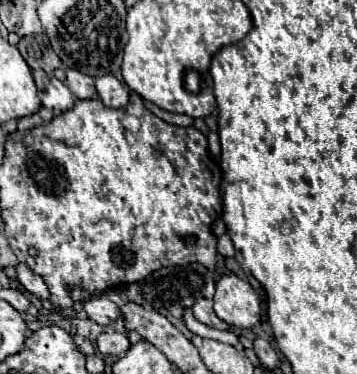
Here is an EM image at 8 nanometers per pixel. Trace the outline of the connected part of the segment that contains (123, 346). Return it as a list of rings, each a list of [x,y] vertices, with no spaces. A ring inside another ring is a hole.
[[[101,333],[97,337],[97,349],[101,355],[113,355],[113,357],[121,357],[123,353],[127,353],[129,349],[129,339],[125,333]]]

